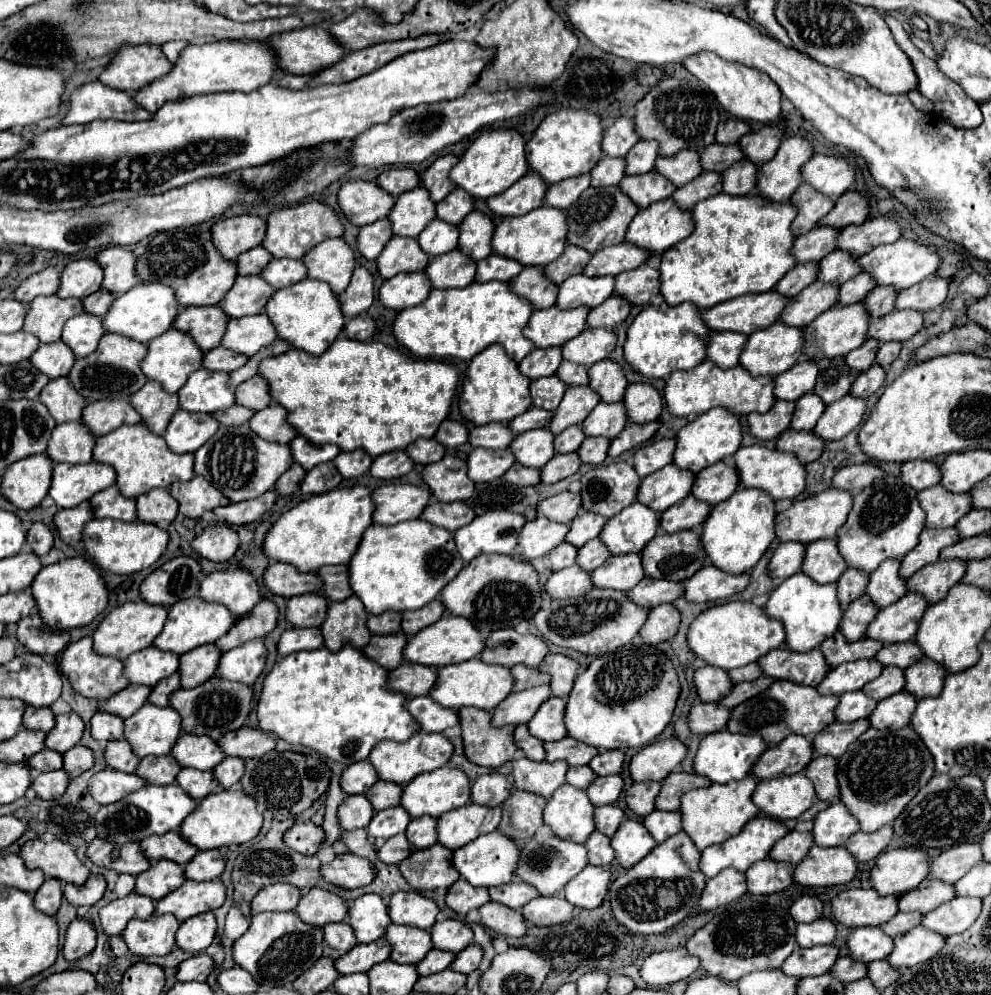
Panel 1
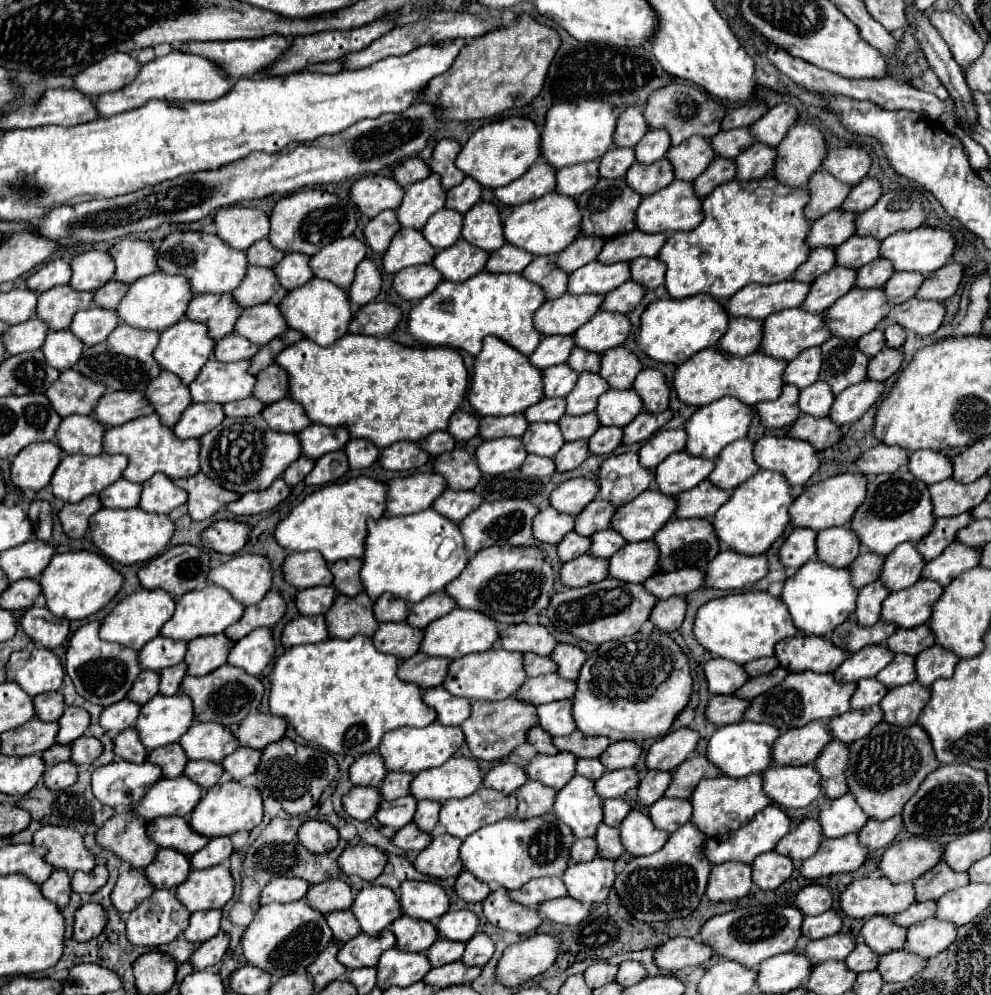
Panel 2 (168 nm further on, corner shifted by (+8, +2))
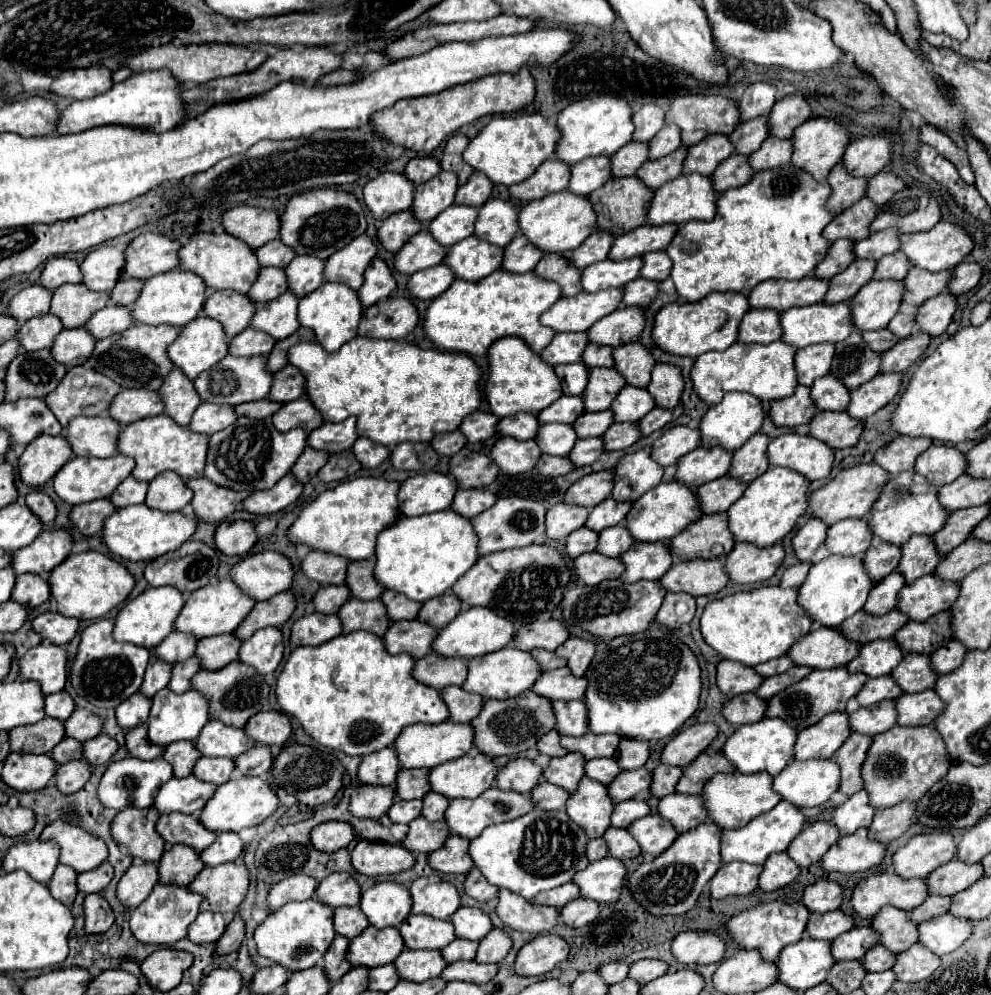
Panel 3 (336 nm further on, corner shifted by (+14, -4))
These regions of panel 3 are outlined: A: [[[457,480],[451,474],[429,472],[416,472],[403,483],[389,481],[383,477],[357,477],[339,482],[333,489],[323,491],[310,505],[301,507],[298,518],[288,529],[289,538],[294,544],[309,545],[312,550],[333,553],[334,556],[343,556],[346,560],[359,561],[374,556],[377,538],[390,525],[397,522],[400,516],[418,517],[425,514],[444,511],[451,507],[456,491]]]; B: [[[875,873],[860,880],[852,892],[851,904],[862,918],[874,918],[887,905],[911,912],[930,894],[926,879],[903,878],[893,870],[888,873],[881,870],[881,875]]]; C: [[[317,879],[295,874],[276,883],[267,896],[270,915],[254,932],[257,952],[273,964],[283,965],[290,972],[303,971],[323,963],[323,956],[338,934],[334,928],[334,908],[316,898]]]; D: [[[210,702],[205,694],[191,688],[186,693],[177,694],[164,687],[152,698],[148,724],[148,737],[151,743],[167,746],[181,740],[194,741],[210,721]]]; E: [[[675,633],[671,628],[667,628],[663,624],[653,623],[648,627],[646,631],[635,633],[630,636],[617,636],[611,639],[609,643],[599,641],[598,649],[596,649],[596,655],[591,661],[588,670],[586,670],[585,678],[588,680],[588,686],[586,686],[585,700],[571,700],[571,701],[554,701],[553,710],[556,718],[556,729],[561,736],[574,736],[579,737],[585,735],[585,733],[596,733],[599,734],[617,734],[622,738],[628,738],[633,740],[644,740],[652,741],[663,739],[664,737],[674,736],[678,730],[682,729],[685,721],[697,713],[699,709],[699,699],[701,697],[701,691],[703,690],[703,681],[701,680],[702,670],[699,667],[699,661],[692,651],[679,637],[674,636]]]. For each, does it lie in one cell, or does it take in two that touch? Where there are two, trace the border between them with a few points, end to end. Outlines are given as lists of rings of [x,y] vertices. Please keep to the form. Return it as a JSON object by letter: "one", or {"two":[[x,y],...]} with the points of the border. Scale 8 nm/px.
{"A":{"two":[[402,483],[397,494],[397,507],[401,514]]},"B":"one","C":{"two":[[314,897],[304,900],[290,900],[271,911]]},"D":"one","E":{"two":[[585,699],[587,715],[589,731]]}}

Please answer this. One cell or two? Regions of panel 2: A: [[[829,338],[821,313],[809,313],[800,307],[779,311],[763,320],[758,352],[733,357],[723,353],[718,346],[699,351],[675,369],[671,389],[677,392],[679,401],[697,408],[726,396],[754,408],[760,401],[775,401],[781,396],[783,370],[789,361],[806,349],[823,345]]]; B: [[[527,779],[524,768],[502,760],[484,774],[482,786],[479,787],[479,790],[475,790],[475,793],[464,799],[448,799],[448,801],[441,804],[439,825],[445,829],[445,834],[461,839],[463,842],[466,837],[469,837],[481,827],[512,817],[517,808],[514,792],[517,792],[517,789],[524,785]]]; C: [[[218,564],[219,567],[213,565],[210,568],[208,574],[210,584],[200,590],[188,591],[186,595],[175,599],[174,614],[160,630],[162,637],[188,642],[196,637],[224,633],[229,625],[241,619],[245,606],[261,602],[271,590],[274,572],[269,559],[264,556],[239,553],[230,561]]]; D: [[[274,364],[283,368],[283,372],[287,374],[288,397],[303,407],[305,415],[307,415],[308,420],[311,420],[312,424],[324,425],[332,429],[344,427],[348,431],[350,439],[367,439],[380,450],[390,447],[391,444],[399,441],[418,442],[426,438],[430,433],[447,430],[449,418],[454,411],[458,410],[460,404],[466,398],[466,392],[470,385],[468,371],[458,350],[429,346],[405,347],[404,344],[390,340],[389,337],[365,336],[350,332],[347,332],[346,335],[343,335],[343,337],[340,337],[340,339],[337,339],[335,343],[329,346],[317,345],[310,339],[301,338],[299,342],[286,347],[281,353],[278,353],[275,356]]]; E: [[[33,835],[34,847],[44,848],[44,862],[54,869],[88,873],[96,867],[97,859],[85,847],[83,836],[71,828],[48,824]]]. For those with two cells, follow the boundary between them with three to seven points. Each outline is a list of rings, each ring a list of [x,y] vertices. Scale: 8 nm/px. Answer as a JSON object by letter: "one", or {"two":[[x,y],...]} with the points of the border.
{"A":{"two":[[758,352],[773,356],[787,362]]},"B":{"two":[[482,786],[505,793],[513,793]]},"C":{"two":[[210,584],[214,583],[222,586],[244,606]]},"D":"one","E":"one"}

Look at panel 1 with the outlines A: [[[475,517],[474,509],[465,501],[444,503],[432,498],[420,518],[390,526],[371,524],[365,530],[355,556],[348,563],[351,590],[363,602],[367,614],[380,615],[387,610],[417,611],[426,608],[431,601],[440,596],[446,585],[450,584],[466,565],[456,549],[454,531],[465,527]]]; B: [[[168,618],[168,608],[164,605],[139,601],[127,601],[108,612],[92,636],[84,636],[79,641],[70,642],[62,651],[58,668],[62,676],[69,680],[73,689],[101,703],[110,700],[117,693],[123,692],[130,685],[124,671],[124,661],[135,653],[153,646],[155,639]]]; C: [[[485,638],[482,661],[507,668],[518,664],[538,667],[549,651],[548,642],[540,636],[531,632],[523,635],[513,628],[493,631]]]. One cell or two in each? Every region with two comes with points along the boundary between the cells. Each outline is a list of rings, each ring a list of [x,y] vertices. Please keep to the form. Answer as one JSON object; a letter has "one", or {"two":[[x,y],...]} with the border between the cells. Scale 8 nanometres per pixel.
{"A":{"two":[[420,518],[445,527],[453,533]]},"B":{"two":[[92,636],[93,649],[96,652],[117,657],[123,662]]},"C":"one"}

